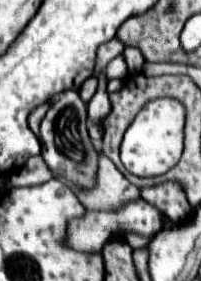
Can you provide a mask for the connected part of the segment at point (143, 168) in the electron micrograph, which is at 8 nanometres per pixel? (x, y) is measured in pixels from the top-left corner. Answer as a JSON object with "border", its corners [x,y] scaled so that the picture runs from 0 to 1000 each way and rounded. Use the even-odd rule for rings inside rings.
{"border":[[[781,345],[751,352],[682,402],[642,445],[612,509],[602,509],[602,573],[642,616],[692,630],[771,630],[831,616],[910,544],[920,495],[920,381],[871,345]]]}

